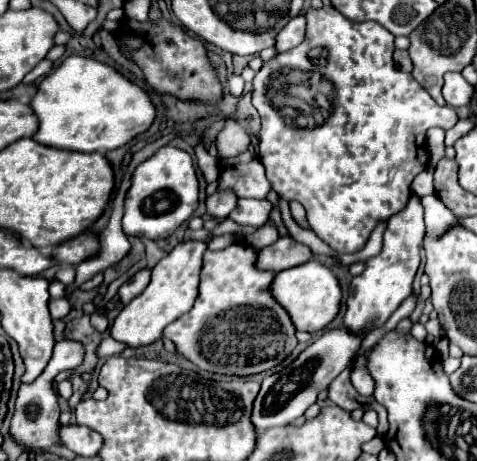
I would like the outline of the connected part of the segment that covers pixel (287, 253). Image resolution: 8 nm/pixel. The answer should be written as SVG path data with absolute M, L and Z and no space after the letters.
M280 237L274 245L260 249L256 267L264 271L284 271L294 265L302 265L312 259L308 245L294 241L292 237Z

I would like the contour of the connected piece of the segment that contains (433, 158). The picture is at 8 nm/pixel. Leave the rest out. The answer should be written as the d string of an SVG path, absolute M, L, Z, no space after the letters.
M432 127L426 133L428 147L430 147L430 165L434 167L444 157L444 129Z

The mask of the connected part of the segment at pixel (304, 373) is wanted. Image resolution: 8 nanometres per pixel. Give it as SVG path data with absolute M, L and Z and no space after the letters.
M332 329L320 335L310 347L306 347L290 365L280 369L278 373L266 377L262 381L262 389L254 401L254 415L252 423L256 431L264 431L268 427L288 425L300 415L304 415L306 409L316 403L318 393L326 389L338 373L342 373L354 359L356 349L360 347L362 337L350 333L348 329Z

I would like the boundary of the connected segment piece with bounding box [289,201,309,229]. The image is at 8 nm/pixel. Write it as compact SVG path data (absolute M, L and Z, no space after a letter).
M291 201L289 202L289 207L292 217L295 219L298 225L303 229L309 229L309 223L307 221L306 212L303 206L297 201Z

